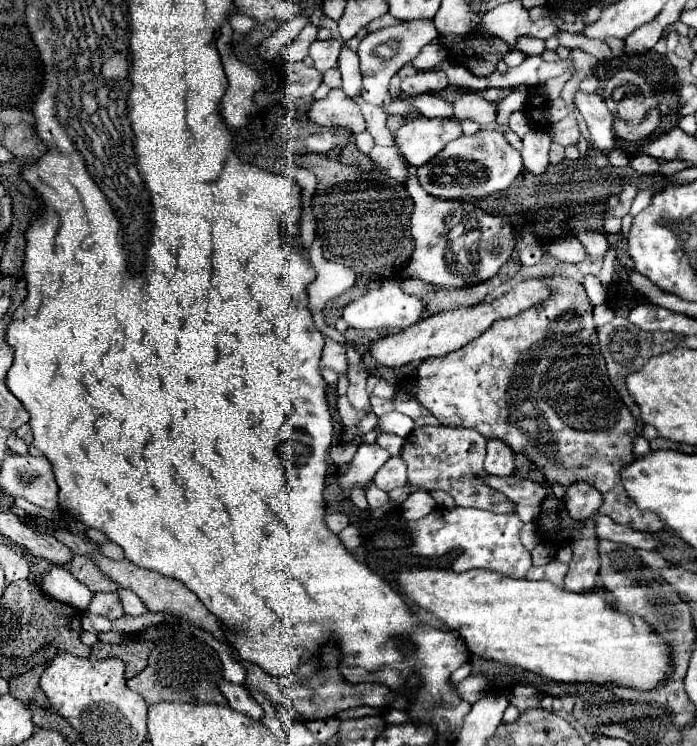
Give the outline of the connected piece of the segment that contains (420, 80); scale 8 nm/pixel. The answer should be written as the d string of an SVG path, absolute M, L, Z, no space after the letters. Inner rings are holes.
M427 70L427 72L417 72L413 76L407 76L401 82L401 92L403 94L423 94L423 92L435 92L443 90L447 86L447 74L441 70Z

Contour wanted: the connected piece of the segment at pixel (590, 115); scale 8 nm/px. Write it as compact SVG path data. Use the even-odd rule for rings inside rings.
M575 94L575 104L581 110L589 136L591 136L591 146L599 152L611 152L617 146L617 136L613 132L613 114L607 108L605 98L599 94Z

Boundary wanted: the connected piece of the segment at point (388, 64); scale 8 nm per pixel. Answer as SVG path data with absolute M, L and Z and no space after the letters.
M411 20L411 22L401 22L397 26L387 26L387 28L369 32L357 48L357 54L361 60L361 74L363 74L361 98L379 108L389 106L393 102L389 88L387 88L387 82L391 80L391 76L397 74L397 70L403 64L411 62L421 52L421 48L431 44L437 36L439 36L439 32L437 32L433 20Z

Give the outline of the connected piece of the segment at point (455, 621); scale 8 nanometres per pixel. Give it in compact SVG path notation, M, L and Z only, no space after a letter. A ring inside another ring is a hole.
M405 568L405 570L397 570L397 588L401 594L405 594L409 600L413 600L417 606L429 610L437 620L445 622L449 626L449 630L453 630L455 634L459 634L469 652L487 660L497 660L501 664L509 664L509 666L519 666L523 670L531 670L547 680L553 682L613 682L613 684L623 684L623 686L633 686L639 690L653 690L653 686L657 686L659 682L663 682L669 674L671 674L671 660L669 660L669 648L667 642L657 638L653 634L653 630L639 618L633 614L619 614L607 600L603 600L597 594L575 594L575 592L567 592L563 588L553 586L551 582L531 582L531 580L517 580L517 578L509 578L509 576L501 576L493 570L465 570L465 572L455 572L455 570L447 570L447 568Z

